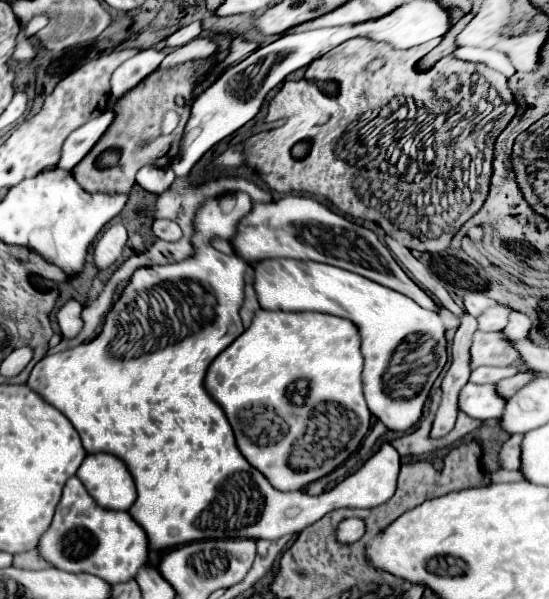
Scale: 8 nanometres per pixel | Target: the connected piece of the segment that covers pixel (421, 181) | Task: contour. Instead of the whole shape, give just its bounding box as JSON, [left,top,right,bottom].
[246,38,518,252]

